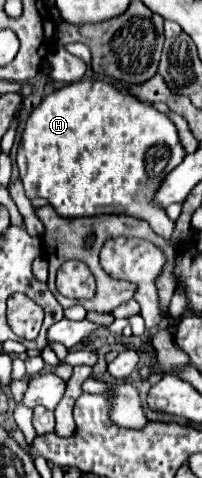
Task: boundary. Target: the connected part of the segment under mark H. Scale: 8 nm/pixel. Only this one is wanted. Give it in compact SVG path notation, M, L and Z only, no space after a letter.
M84 79L50 93L30 113L18 147L16 163L20 169L26 197L48 199L50 205L56 209L56 213L62 217L128 213L132 217L140 217L148 221L160 237L170 237L174 231L174 221L170 221L164 215L164 211L152 205L152 193L156 193L160 181L164 181L164 177L182 159L184 159L184 149L178 141L176 127L164 113L130 95L120 93L110 83Z

